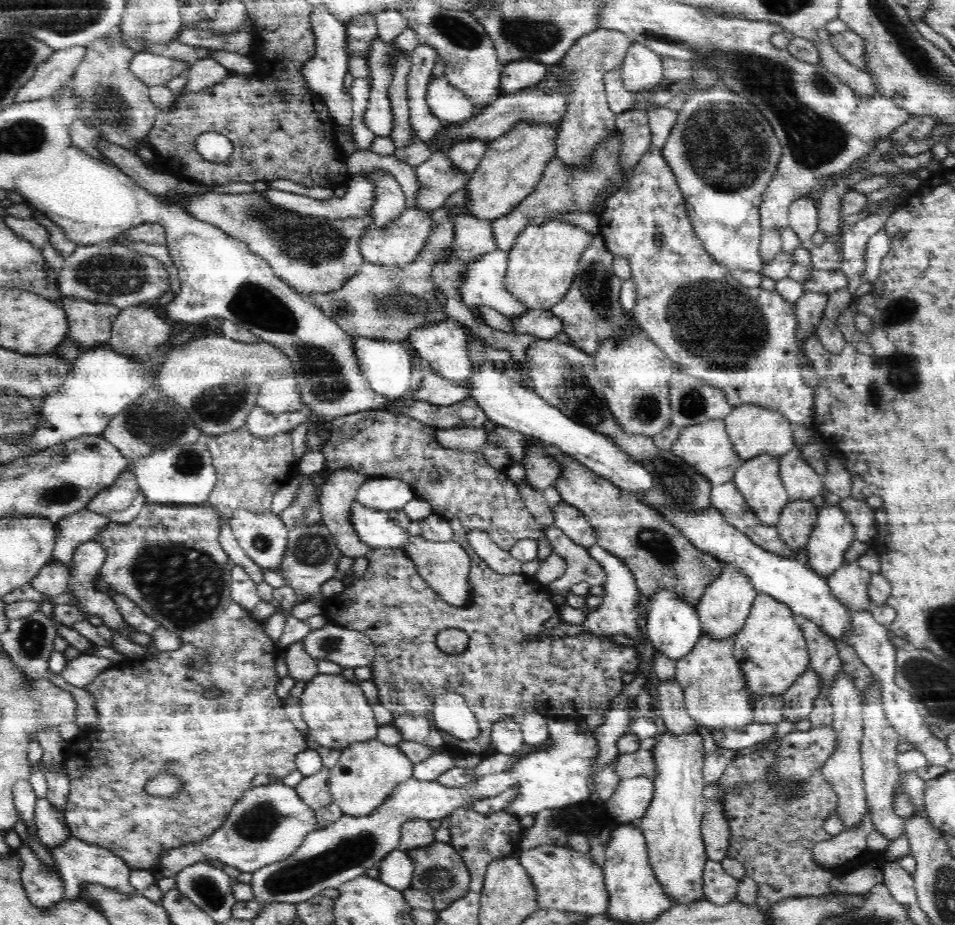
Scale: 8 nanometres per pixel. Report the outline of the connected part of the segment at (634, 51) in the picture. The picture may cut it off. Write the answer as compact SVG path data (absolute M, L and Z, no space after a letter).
M631 41L619 68L625 88L633 92L652 88L665 79L662 56L636 41Z

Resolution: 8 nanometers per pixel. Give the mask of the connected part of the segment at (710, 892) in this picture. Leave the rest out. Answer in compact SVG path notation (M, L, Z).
M708 859L702 875L703 898L716 906L730 904L736 898L739 880L728 874L720 862Z

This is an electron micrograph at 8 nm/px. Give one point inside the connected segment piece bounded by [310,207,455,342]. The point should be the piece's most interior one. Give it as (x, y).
(382, 303)

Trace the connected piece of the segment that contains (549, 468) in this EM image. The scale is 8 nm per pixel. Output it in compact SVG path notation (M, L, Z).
M533 444L526 448L526 456L522 460L525 468L525 482L534 490L544 490L552 486L561 473L560 462L537 450Z

